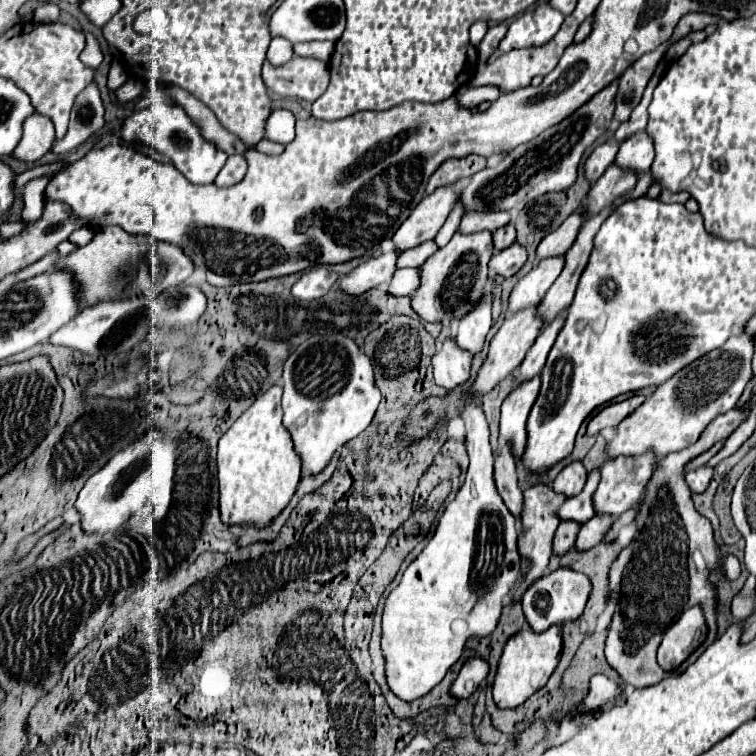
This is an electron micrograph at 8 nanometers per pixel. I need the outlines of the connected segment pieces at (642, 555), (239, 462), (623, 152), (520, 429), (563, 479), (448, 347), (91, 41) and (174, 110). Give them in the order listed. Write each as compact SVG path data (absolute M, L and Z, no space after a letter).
M744 406L742 410L716 416L706 426L706 432L702 432L696 444L692 444L682 452L674 452L666 458L660 458L658 468L654 470L650 482L646 484L646 492L636 516L636 526L640 530L642 546L626 566L626 572L622 576L622 588L620 588L620 608L622 608L622 618L626 628L626 634L622 636L624 650L622 656L618 658L606 658L608 664L618 672L618 676L632 688L652 686L666 678L664 670L656 662L656 648L660 642L650 642L650 636L654 636L654 632L664 634L666 628L674 624L674 612L678 612L678 608L686 604L686 586L678 586L678 576L694 576L692 572L686 572L688 552L700 550L708 566L716 564L718 560L710 520L704 518L700 512L696 512L692 502L692 492L684 480L686 464L698 458L700 454L704 454L706 450L710 450L716 442L726 440L746 420L748 412L750 406Z
M272 386L262 394L220 438L218 442L218 482L220 482L220 520L224 524L266 528L288 506L300 480L298 456L290 444L290 434L282 424L282 387Z
M646 130L626 138L620 144L620 152L616 156L618 166L632 168L636 172L648 172L652 160L654 160L654 142Z
M540 376L520 382L502 402L502 418L500 418L500 440L514 444L514 456L522 454L526 446L526 420L530 408L540 390Z
M572 462L568 464L554 480L552 484L552 490L556 494L562 494L566 498L572 498L576 494L582 492L584 484L586 484L586 478L588 478L588 472L586 468L582 466L582 462Z
M446 340L434 354L432 366L434 366L434 380L438 386L446 390L462 388L470 380L472 356L466 356L466 352L462 352L454 340Z
M86 34L86 48L84 48L80 60L82 60L88 68L94 68L94 70L96 70L96 68L100 66L100 62L102 62L102 52L100 52L98 42L96 42L96 38L94 38L92 34Z
M160 104L160 108L146 108L140 112L134 112L130 118L126 118L122 122L120 128L120 138L124 142L134 142L134 144L144 144L144 146L152 146L158 152L166 154L172 164L192 182L192 184L210 184L214 182L214 178L218 176L218 172L222 170L222 166L226 164L226 154L222 154L222 150L214 148L214 144L206 142L200 136L200 130L196 128L196 124L192 120L188 120L186 112L180 106L172 106L172 104Z

